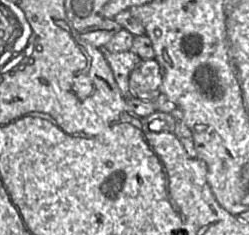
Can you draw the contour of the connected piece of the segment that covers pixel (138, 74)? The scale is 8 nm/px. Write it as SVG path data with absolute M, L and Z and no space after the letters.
M155 58L139 60L131 73L131 91L144 101L154 101L161 94L162 83L162 70Z

